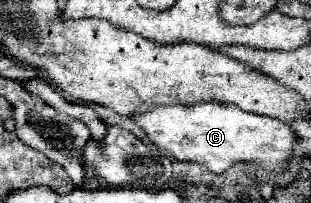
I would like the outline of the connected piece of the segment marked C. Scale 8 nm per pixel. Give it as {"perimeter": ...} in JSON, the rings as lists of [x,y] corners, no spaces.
{"perimeter":[[[197,103],[191,107],[185,105],[157,105],[149,111],[141,111],[131,117],[133,123],[137,123],[145,135],[147,141],[153,143],[157,149],[167,151],[171,157],[179,161],[195,161],[209,167],[213,173],[223,173],[237,161],[253,161],[257,167],[263,167],[265,171],[281,171],[285,161],[291,155],[295,131],[281,123],[279,119],[265,119],[265,115],[249,115],[247,111],[241,111],[239,107],[229,107],[229,103]]]}

